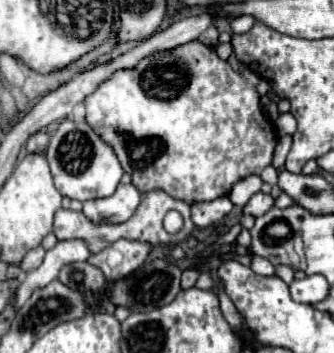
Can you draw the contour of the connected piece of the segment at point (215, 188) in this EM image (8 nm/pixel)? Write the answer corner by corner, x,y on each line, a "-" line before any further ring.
200,41
184,43
172,51
160,51
142,59
134,69
116,71
110,79
102,81
98,89
84,99
86,121
94,127
96,135
108,143
122,169
132,177
132,183
148,193
162,189
172,199
186,203
212,201
226,195
234,183
248,175
260,175
272,163
276,147
274,125
262,113
260,95
256,85
260,75
250,69
236,73
228,61
222,61
214,47

